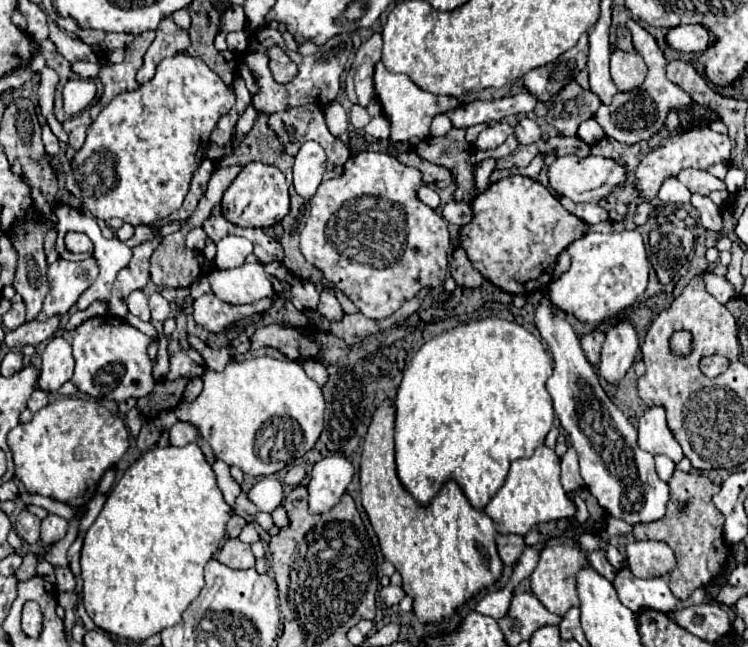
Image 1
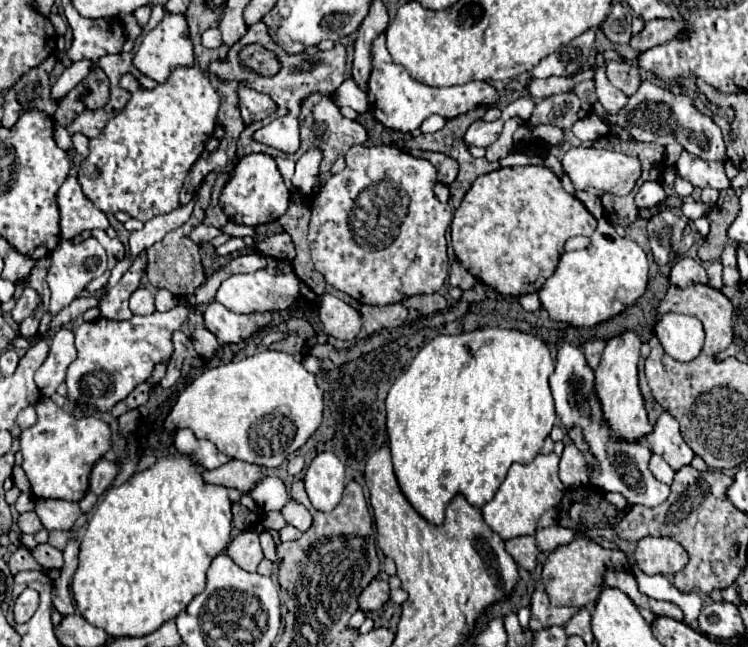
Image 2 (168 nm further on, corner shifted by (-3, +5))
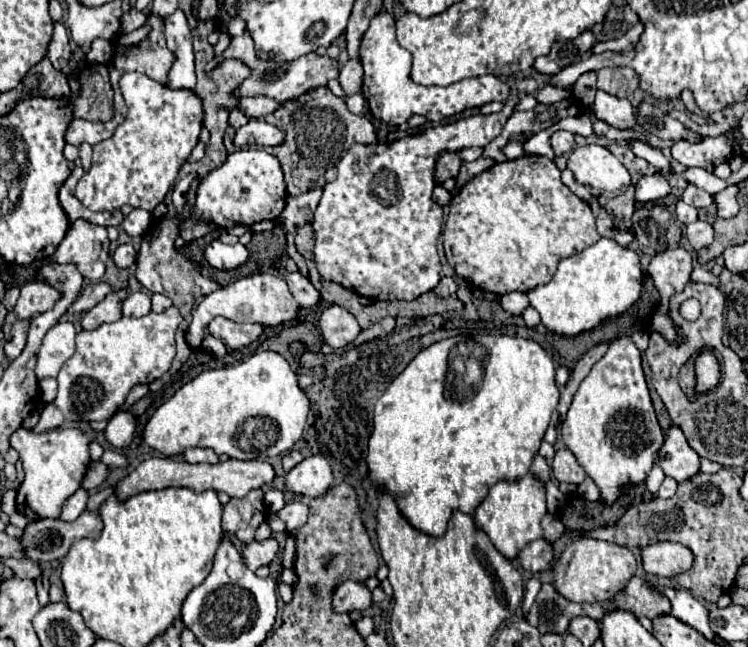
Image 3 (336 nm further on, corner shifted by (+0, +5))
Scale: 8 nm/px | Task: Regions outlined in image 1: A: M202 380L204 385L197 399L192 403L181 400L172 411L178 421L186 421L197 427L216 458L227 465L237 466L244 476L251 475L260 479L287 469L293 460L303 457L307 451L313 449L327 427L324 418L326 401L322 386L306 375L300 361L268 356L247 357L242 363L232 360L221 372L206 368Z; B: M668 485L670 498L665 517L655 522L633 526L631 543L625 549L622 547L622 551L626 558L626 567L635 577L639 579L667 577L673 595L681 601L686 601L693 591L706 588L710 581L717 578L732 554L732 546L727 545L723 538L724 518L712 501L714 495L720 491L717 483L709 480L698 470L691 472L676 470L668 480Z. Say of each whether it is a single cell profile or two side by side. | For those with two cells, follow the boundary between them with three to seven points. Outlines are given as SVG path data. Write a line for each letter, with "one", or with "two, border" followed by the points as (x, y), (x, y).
A: one
B: two, border (632, 539), (661, 540), (669, 547), (674, 554), (675, 564), (668, 577)

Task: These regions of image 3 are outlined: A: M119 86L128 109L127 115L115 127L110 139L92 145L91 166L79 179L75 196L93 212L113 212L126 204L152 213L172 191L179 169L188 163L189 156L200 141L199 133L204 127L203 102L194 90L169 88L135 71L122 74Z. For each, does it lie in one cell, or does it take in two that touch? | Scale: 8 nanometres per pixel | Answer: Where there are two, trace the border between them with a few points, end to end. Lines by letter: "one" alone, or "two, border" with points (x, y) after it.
A: one

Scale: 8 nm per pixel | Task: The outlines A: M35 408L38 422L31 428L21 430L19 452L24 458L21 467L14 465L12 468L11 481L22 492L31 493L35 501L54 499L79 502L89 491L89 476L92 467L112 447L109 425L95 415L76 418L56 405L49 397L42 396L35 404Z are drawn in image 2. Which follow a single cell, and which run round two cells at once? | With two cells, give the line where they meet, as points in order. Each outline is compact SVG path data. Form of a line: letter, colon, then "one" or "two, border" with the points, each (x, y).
A: two, border (21, 466), (29, 482), (30, 492)

